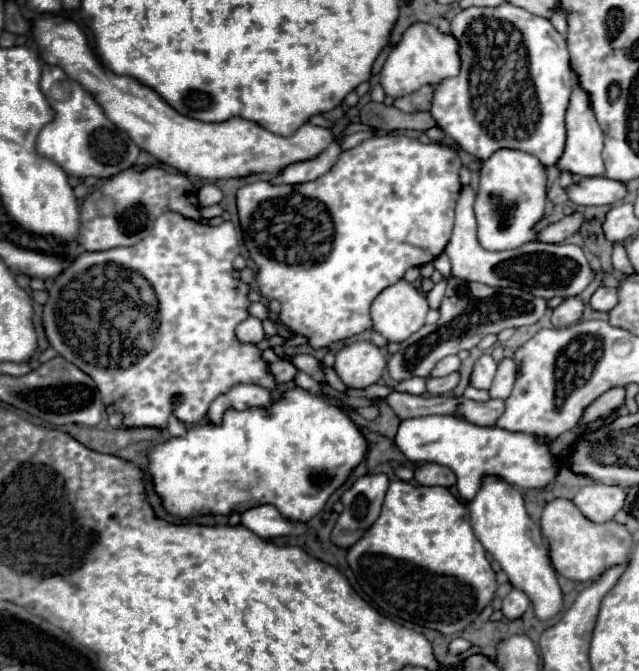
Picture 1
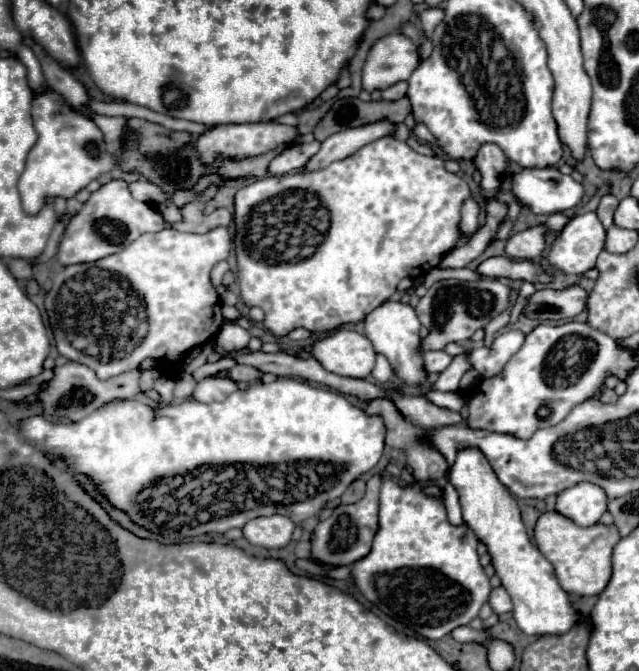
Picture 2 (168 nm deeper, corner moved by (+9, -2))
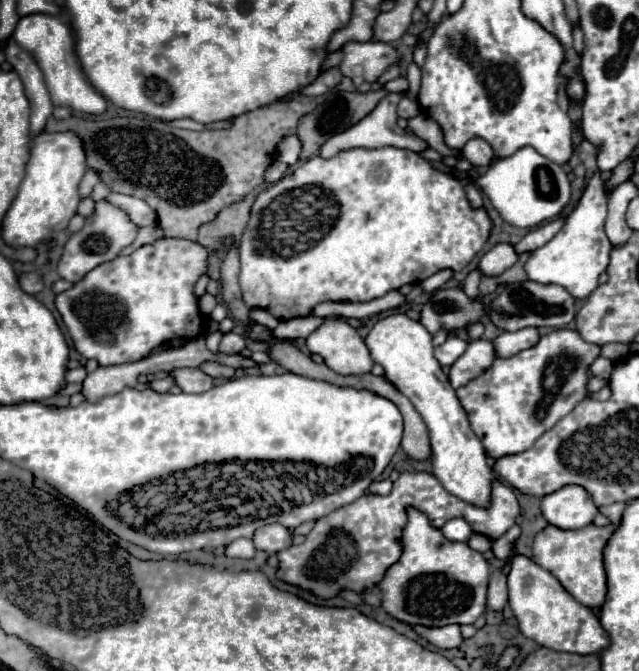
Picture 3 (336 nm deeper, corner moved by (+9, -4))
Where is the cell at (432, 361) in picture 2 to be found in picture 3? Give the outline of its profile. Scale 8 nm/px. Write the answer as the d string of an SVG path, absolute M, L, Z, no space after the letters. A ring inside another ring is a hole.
M450 334L448 340L434 350L434 356L440 362L440 366L452 366L458 360L458 356L466 350L466 346L468 344L466 344L466 340L462 336Z

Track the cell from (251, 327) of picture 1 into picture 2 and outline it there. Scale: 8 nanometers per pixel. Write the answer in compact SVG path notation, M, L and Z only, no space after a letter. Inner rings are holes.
M224 324L216 334L216 344L226 352L242 350L248 346L248 342L250 342L248 330L240 328L238 324Z

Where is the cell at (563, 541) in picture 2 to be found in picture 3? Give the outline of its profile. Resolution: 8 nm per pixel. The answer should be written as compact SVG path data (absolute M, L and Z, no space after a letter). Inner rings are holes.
M546 526L534 538L532 554L534 560L550 570L558 582L584 606L600 608L606 596L606 570L604 570L604 548L614 534L614 526L586 526L580 530L562 530L556 526Z

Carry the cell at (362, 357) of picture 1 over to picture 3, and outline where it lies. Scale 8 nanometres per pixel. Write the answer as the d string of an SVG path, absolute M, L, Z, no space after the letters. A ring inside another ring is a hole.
M326 318L326 322L306 338L306 346L312 354L320 354L328 368L344 376L368 374L374 366L364 340L352 326L336 318Z

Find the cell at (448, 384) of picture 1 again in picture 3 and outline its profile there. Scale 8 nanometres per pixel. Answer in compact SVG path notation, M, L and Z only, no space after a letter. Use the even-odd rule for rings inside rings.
M474 340L468 344L466 352L450 366L448 380L452 388L460 388L466 382L474 380L478 374L482 374L490 364L494 362L494 348L488 340Z

